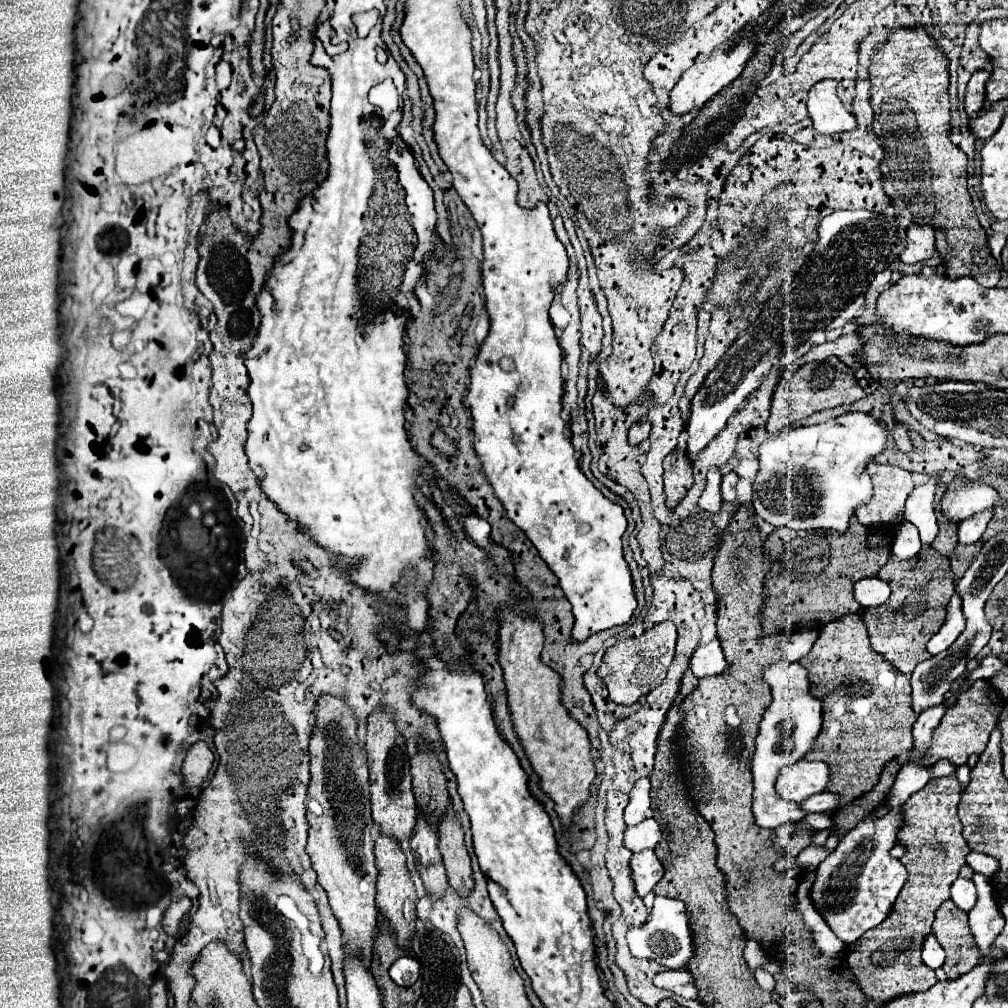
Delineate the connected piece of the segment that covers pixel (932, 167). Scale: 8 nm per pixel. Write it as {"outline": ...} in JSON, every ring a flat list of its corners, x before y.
{"outline":[[923,25,897,27,889,33,883,47,875,49,869,67,869,103,875,111,873,131,881,139,885,157,881,161,883,189,891,197,897,215,909,223,929,225,935,231,935,247,943,259,949,279,973,277,983,287,997,287,1001,273,987,247,987,235,973,215,973,203,967,191,967,155,949,141,949,57]]}

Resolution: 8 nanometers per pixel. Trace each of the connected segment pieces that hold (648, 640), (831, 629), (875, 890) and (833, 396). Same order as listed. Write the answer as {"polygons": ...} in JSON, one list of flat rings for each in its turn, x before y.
{"polygons":[[[663,621,645,631,641,637,629,637,617,641,617,645,609,647,603,655,601,667,597,669,597,677,603,679,609,699,619,705,633,705,639,701,639,697,653,691,667,675,667,669,675,655,675,639,677,629,673,621]],[[857,613,827,623,821,629,811,653,803,657,801,663,809,671,811,695,823,703,823,729,813,741,813,749,809,751,807,759,819,759,829,765,831,781,827,783,825,791,837,793,839,807,843,807,855,801,857,797,865,795,867,791,871,791,877,785,883,767,891,759,895,759,903,751,907,753,913,747,911,729,917,719,917,713,911,707,911,683,909,683,911,675,897,673,897,669,893,669,893,665,889,665,885,657,869,649,867,629,861,615]],[[939,760,930,769,917,765,917,761,909,761,909,765,897,773,887,795,887,805,891,807,889,813,885,817,865,817,853,831,843,835,837,849,819,863,811,901,831,931,847,945,855,943,867,929,877,927,891,913,891,907,907,879,907,869,899,859,889,855,889,849,897,841,897,829,901,829,901,805,931,779,952,775,955,770,956,766,947,760]],[[837,357,807,363,807,365,799,367,799,371,793,373,793,377,787,383,781,383,775,389,773,401,771,401,771,415,767,419,767,431,775,435,775,433,783,431,785,427,793,425,795,421,805,419,817,411,833,409,839,405,849,405,863,397,865,397,865,391,857,385,857,381,853,377,853,369,849,365,845,365,843,361,839,361]]]}

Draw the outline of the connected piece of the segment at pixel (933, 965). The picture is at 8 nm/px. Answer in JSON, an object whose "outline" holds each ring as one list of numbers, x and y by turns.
{"outline":[[927,935,925,943,923,943,923,963,929,969,939,969,945,963,945,951,933,935]]}

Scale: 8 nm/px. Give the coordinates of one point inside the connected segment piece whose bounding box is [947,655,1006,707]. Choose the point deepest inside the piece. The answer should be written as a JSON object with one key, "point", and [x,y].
{"point":[988,666]}

